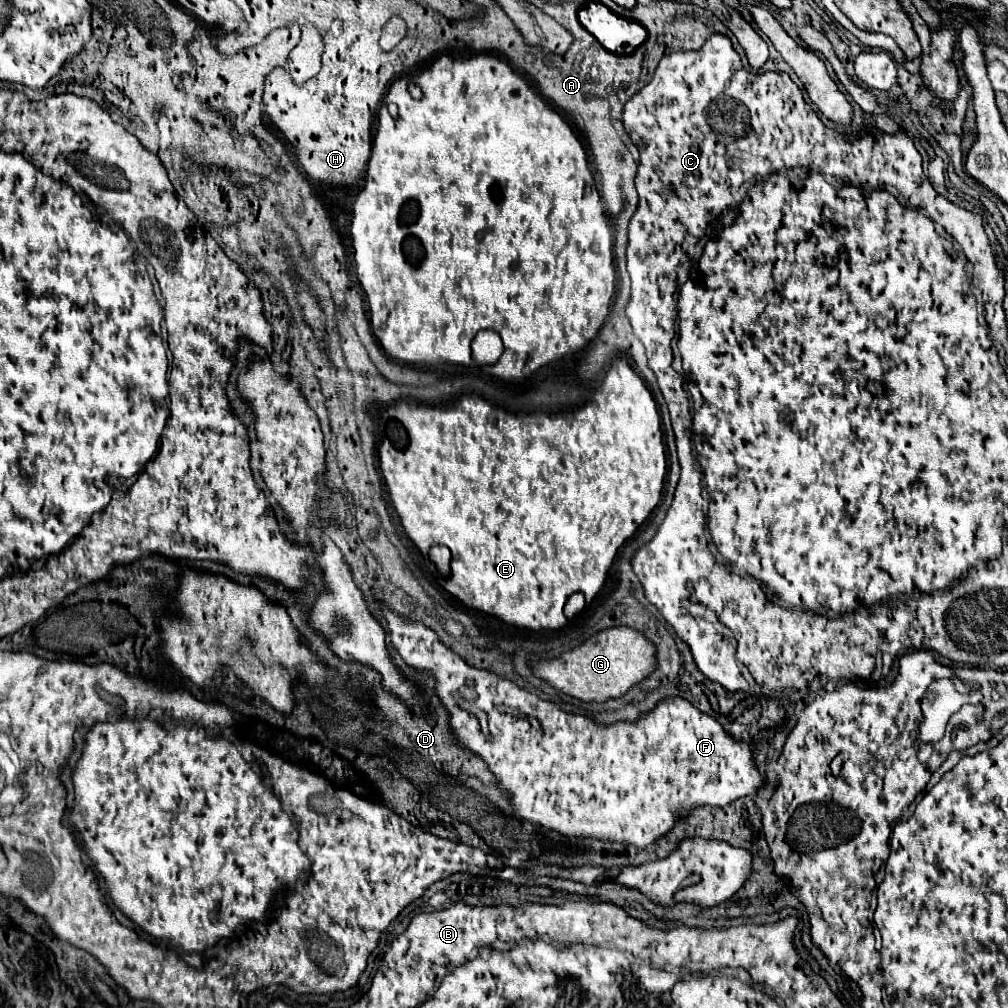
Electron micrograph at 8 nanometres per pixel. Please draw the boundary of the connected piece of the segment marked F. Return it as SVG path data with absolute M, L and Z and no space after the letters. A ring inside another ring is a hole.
M381 604L381 611L397 653L409 667L425 671L435 679L435 693L449 711L451 737L465 749L471 749L471 753L475 753L491 769L497 779L497 789L509 797L513 815L533 827L555 831L565 839L597 839L603 843L621 843L647 849L667 837L675 823L689 817L689 809L693 805L713 805L725 809L741 797L757 795L757 791L767 783L765 771L757 765L755 749L749 743L731 737L717 719L701 713L681 697L661 699L651 711L639 715L635 721L603 725L591 717L567 713L491 671L467 665L463 657L441 643L433 629L391 611L387 605ZM545 721L549 721L549 735L544 735Z

